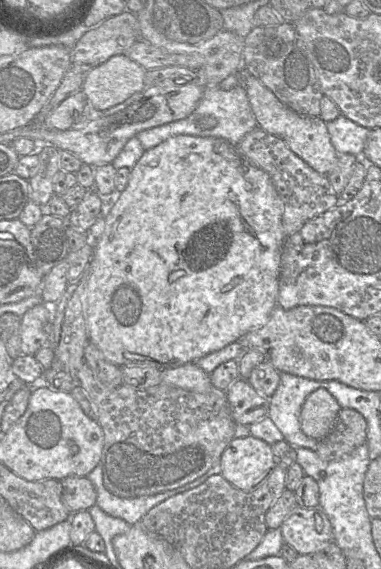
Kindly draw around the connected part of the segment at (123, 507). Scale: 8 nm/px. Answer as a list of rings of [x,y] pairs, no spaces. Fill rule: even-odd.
[[[101,462],[87,477],[91,480],[97,491],[96,505],[108,515],[121,518],[132,526],[139,525],[143,517],[156,505],[166,501],[172,496],[193,489],[205,482],[210,476],[220,473],[221,467],[220,464],[217,464],[203,476],[185,486],[157,495],[139,498],[120,498],[110,493],[104,486]]]

